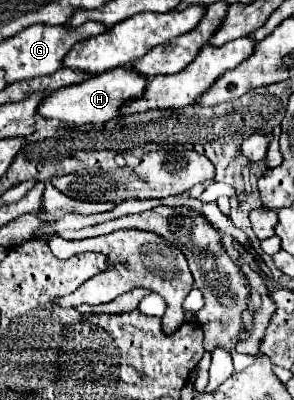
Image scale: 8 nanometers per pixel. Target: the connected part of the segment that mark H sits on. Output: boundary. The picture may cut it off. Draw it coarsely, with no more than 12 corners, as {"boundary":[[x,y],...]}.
{"boundary":[[112,68],[44,98],[38,114],[104,124],[144,96],[148,78]]}

